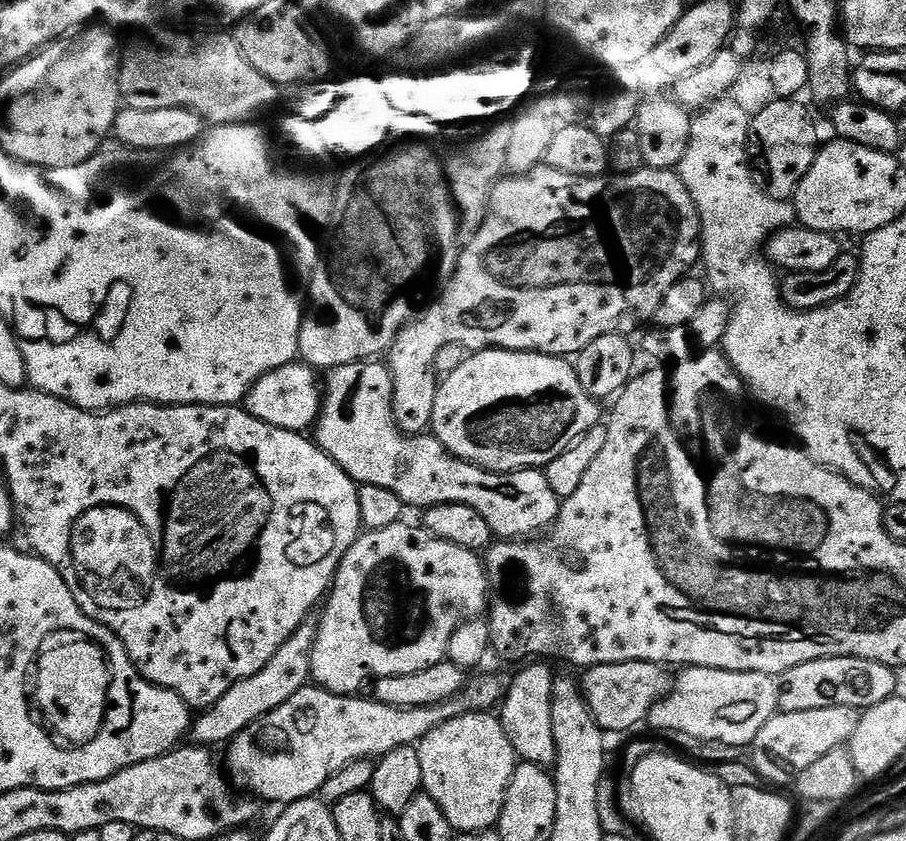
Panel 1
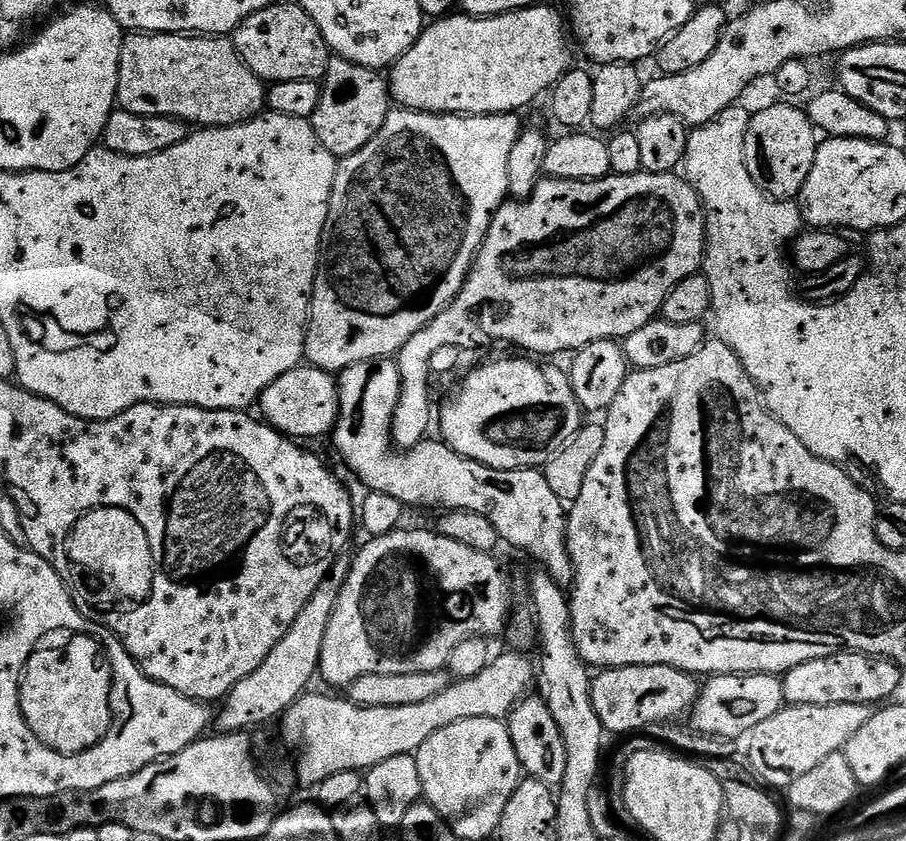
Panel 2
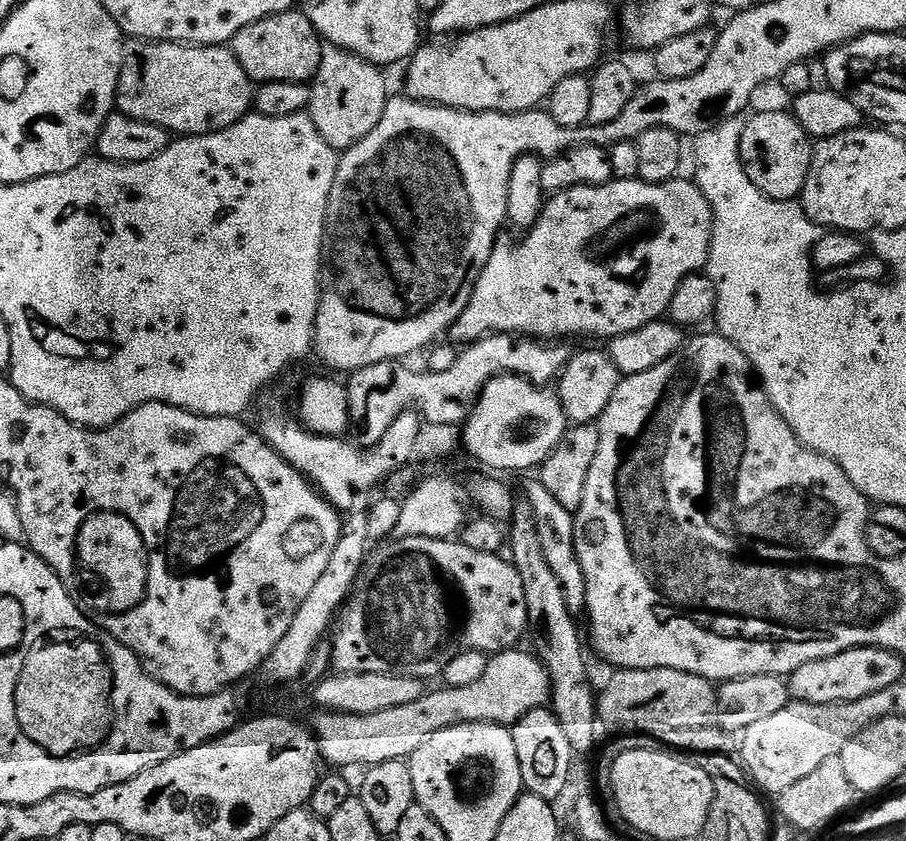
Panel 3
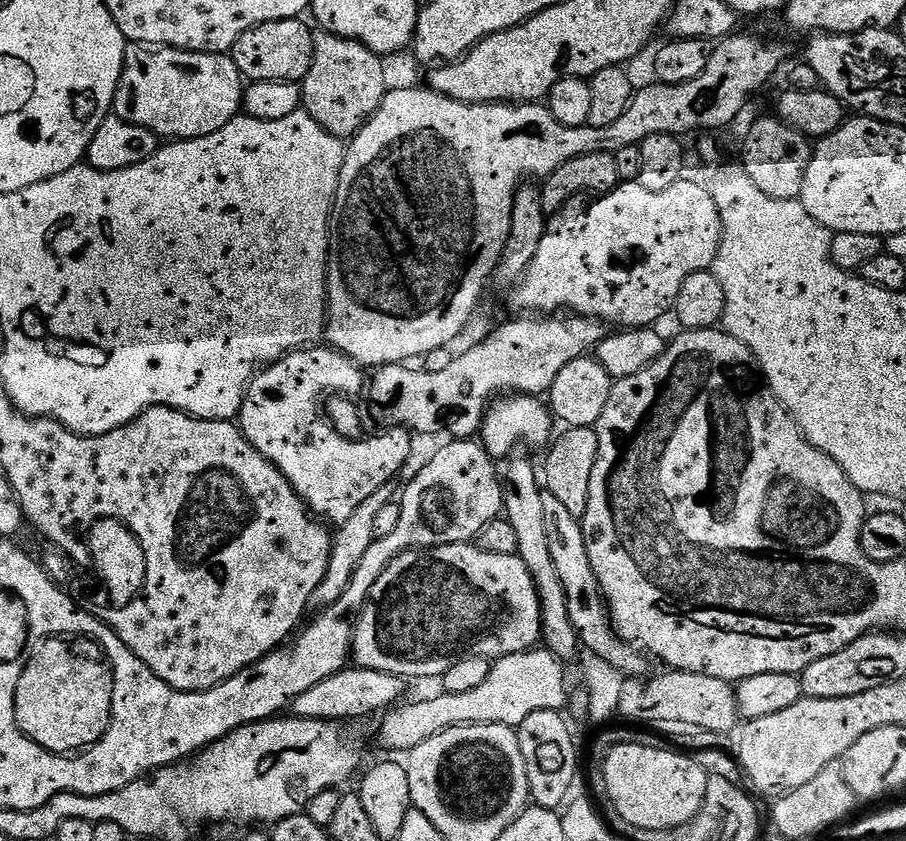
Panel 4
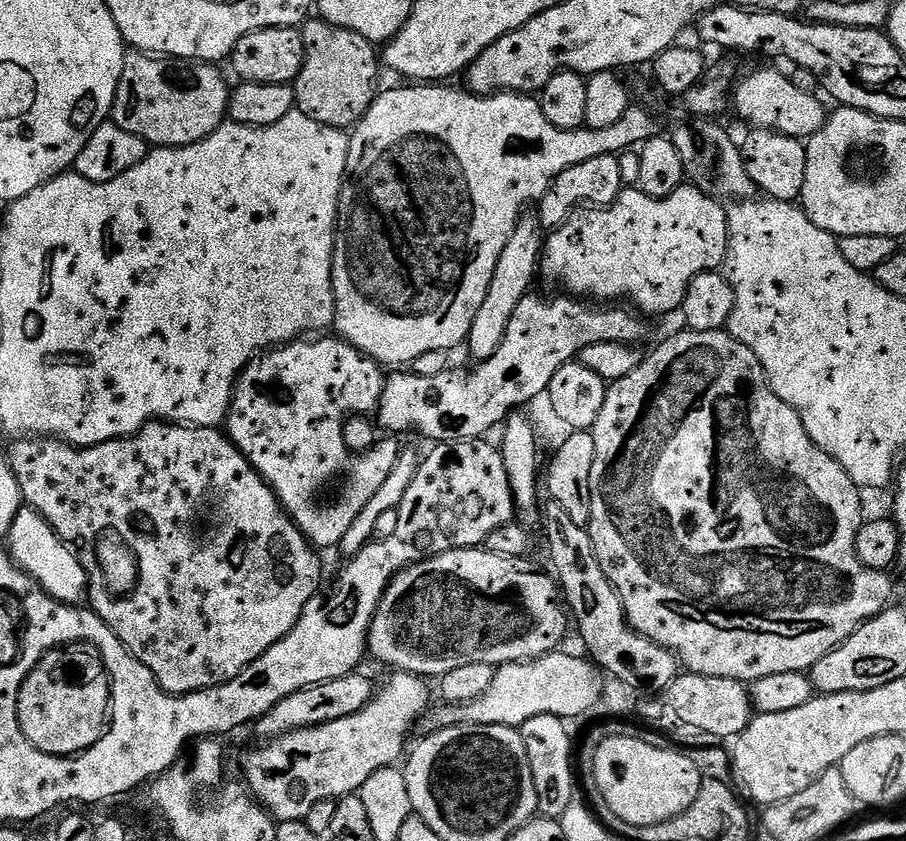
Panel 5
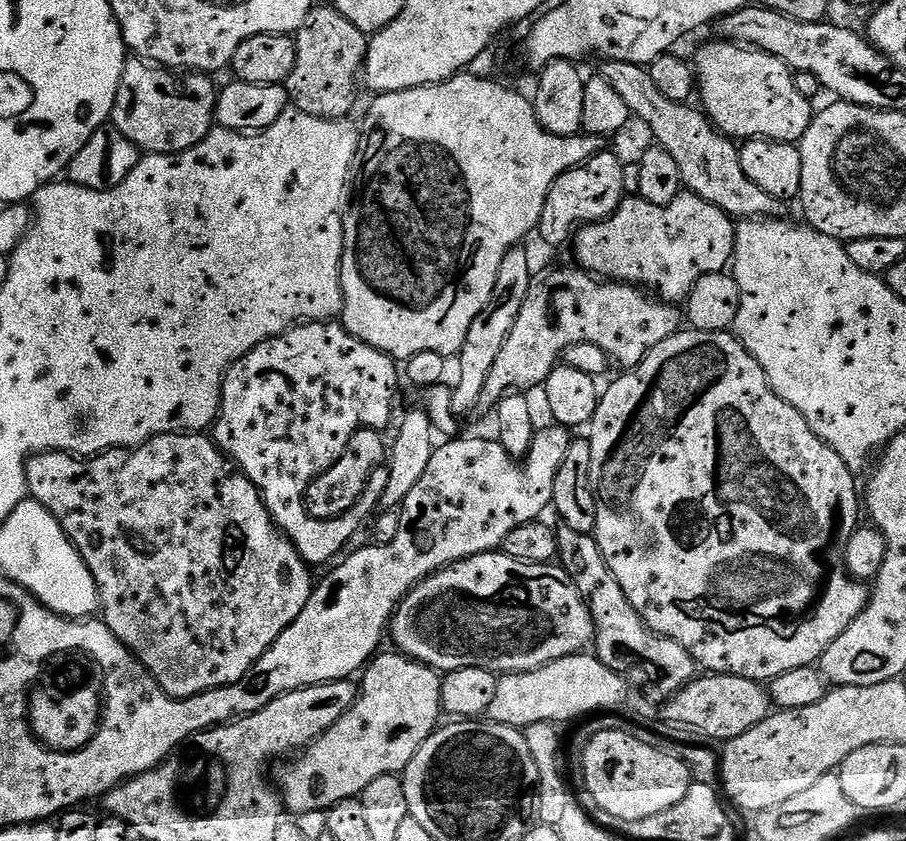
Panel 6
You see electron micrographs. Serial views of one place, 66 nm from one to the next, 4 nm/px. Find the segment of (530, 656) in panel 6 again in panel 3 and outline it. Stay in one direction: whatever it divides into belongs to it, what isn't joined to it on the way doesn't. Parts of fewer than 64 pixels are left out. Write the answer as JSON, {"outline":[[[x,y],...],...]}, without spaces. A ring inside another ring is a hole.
{"outline":[[[406,536],[393,539],[381,548],[384,549],[377,556],[375,553],[369,559],[364,569],[364,575],[361,576],[355,592],[352,593],[346,607],[343,609],[342,619],[335,629],[334,637],[336,636],[336,641],[330,644],[330,664],[337,673],[366,674],[369,672],[370,674],[398,674],[399,676],[418,676],[421,678],[439,677],[443,673],[444,667],[450,662],[450,658],[454,658],[458,654],[470,650],[478,650],[489,654],[507,652],[515,649],[519,645],[516,643],[523,636],[525,639],[526,633],[529,631],[526,594],[522,586],[522,578],[518,578],[518,570],[512,565],[511,559],[500,554],[478,554],[478,550],[470,550],[470,546],[459,543],[455,539],[435,540],[434,538],[410,538]]]}

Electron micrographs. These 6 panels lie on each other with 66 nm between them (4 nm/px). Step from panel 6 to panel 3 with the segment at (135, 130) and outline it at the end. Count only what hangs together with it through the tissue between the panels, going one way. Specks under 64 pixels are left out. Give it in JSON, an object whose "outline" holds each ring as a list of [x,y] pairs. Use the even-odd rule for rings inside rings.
{"outline":[[[129,39],[124,46],[124,61],[116,87],[116,108],[138,122],[162,126],[177,137],[209,136],[226,130],[249,115],[254,108],[254,82],[242,70],[231,47],[218,44],[169,44]]]}

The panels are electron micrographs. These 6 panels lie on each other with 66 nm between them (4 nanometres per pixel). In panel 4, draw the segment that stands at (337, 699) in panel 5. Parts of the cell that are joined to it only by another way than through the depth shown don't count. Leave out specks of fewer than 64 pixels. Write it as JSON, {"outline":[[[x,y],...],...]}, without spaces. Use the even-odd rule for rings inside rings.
{"outline":[[[345,666],[338,674],[318,682],[318,686],[313,686],[311,690],[306,690],[306,694],[291,701],[290,708],[295,715],[301,716],[304,720],[331,720],[333,722],[360,720],[363,716],[372,716],[380,711],[383,713],[399,705],[405,699],[404,684],[406,680],[403,676]]]}

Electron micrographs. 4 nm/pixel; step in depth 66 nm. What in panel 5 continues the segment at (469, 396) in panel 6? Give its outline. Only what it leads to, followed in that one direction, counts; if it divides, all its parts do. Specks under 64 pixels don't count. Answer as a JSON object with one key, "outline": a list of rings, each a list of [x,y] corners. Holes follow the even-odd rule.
{"outline":[[[525,214],[520,217],[518,226],[514,226],[514,234],[510,234],[510,242],[506,242],[506,250],[502,250],[502,258],[498,258],[498,266],[494,266],[494,278],[490,278],[490,290],[486,290],[486,302],[482,302],[478,314],[474,314],[474,326],[470,326],[470,334],[466,341],[466,349],[476,362],[484,361],[500,346],[506,326],[510,326],[510,318],[514,318],[514,310],[518,310],[518,302],[529,295],[532,279],[538,276],[542,264],[542,245],[546,239],[535,215]]]}

